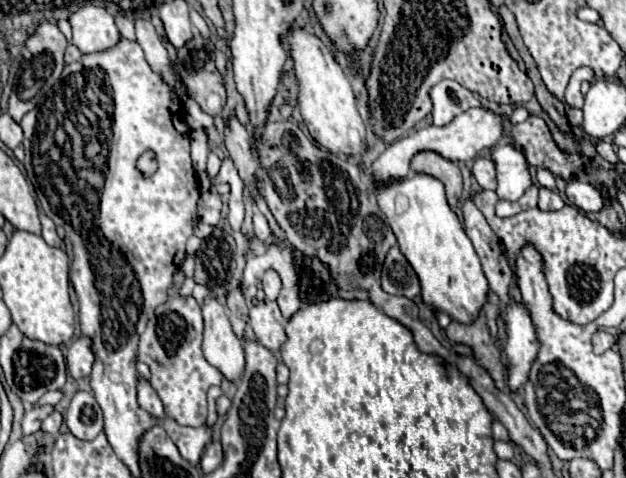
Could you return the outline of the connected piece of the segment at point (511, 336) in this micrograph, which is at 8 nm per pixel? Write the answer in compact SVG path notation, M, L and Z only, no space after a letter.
M522 302L506 308L506 354L510 358L508 386L518 390L530 374L530 366L538 354L538 340L530 314Z

